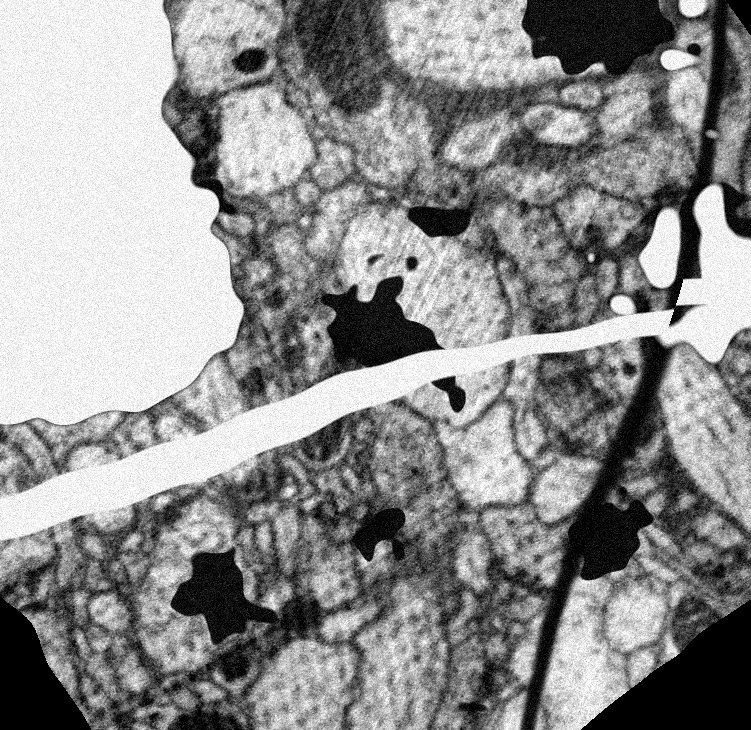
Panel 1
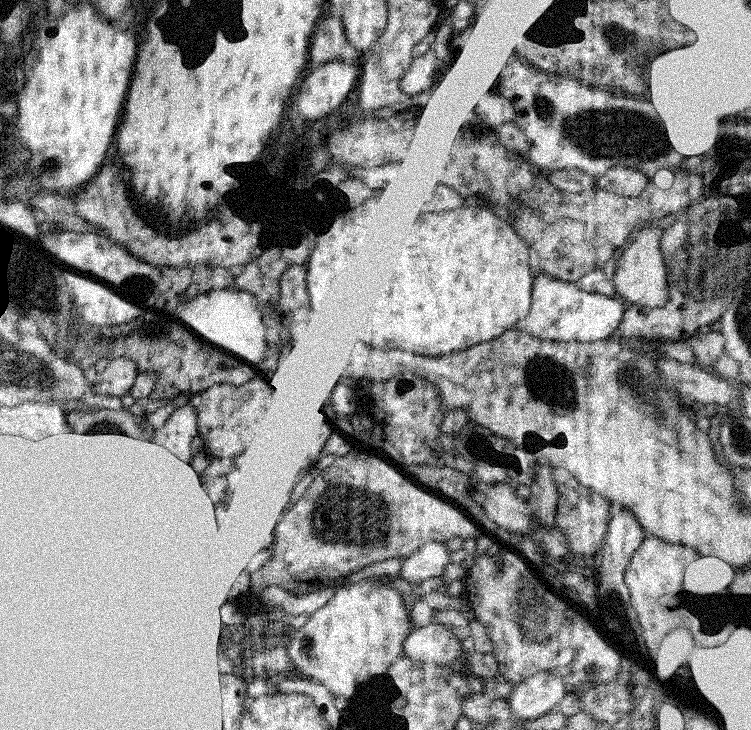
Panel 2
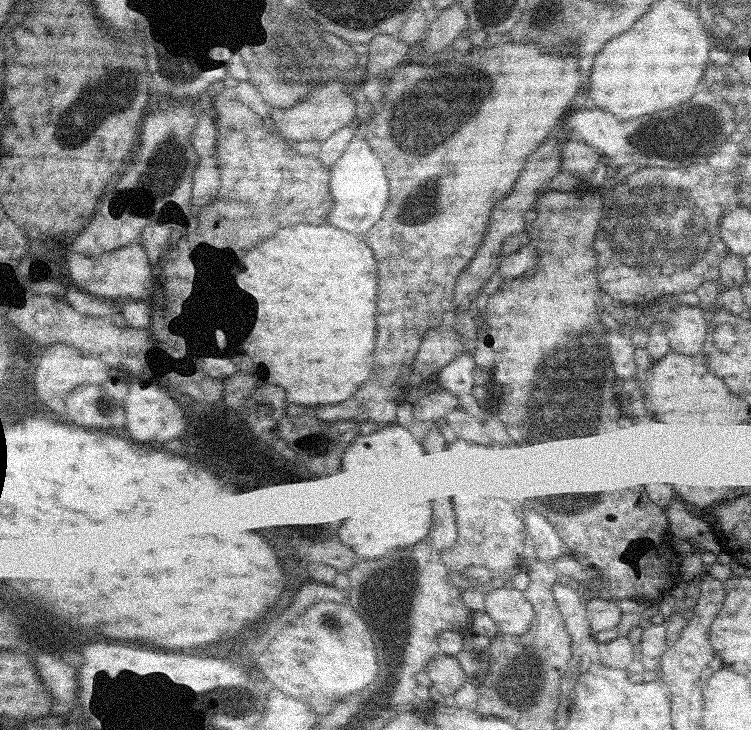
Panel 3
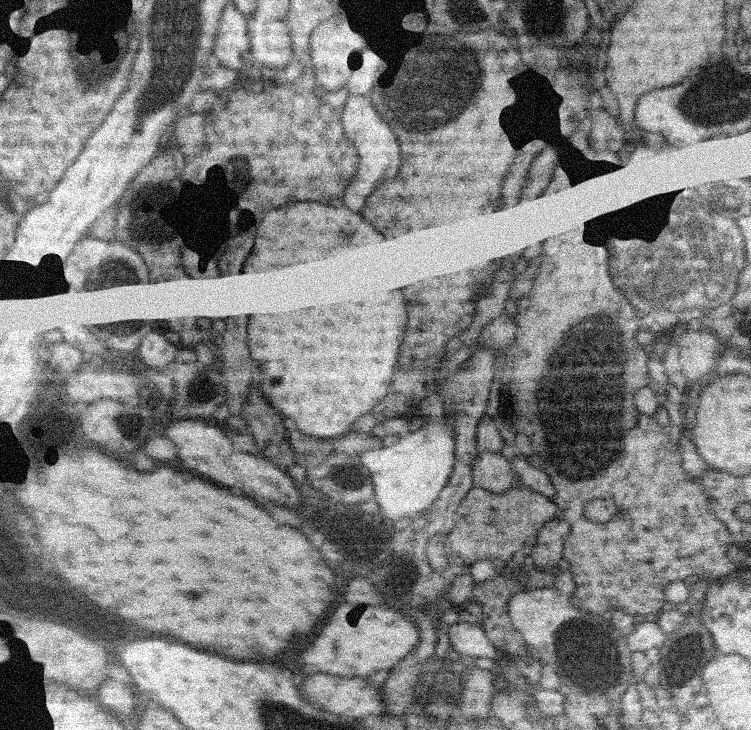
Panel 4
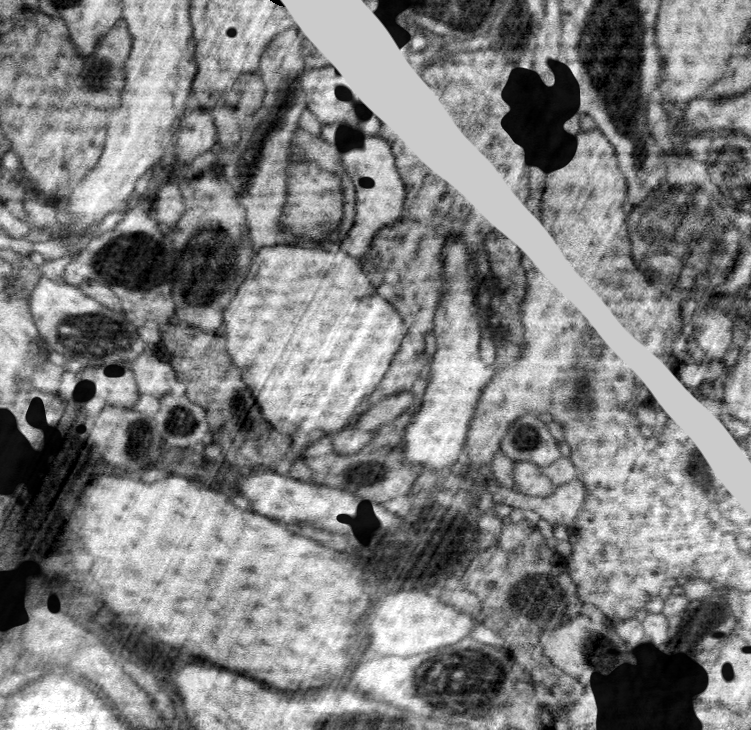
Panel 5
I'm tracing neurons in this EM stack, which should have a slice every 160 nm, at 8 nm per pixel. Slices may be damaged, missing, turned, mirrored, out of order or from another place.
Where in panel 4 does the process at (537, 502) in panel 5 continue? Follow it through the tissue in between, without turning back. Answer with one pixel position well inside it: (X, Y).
(551, 540)

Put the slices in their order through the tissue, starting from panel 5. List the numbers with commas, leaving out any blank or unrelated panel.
5, 4, 3, 2, 1

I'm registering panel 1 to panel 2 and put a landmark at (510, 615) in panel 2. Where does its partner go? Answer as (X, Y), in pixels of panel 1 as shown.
(169, 566)

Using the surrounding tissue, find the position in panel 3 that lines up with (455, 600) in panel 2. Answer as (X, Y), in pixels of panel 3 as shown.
(639, 315)

